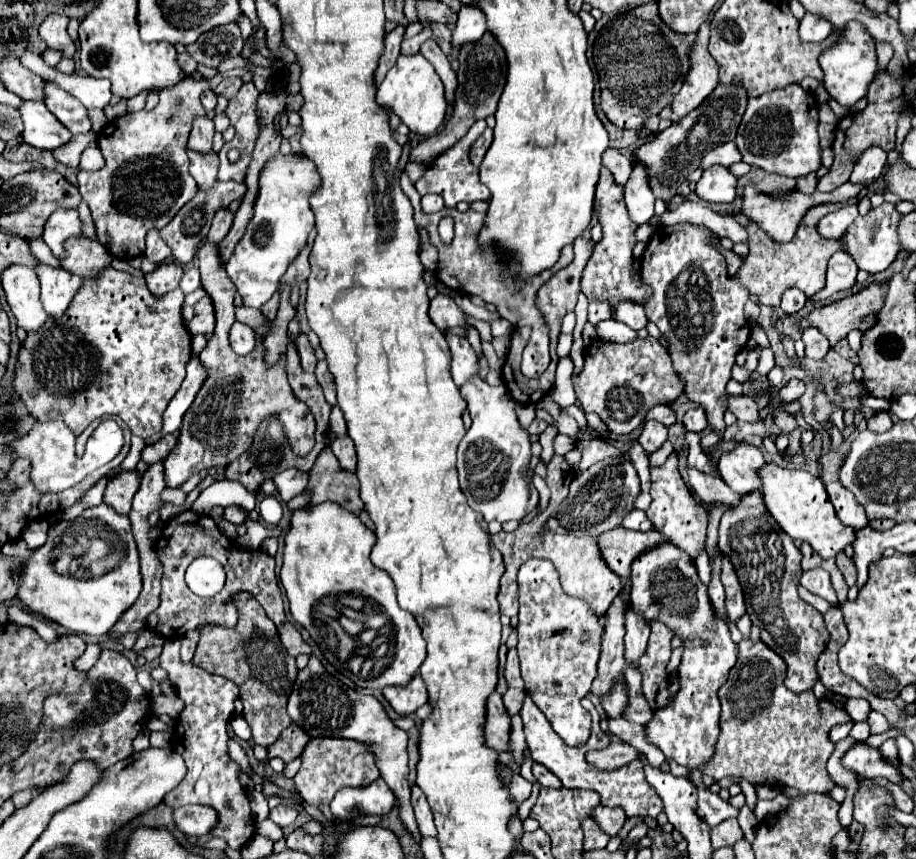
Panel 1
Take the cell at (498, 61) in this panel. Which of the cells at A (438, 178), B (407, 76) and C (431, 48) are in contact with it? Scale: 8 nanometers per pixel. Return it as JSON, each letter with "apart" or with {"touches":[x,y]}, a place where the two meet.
{"A":{"touches":[458,140]},"B":{"touches":[439,128]},"C":{"touches":[455,87]}}

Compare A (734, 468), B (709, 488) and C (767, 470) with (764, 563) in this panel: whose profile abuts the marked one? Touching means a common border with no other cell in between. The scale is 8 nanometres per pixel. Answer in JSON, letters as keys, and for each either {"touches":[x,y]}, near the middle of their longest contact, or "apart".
{"A":{"touches":[749,492]},"B":{"touches":[736,504]},"C":{"touches":[774,520]}}

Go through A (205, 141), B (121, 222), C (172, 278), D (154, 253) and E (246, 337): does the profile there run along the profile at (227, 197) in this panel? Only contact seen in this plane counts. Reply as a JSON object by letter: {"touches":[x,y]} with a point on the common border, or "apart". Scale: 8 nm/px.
{"A":"apart","B":{"touches":[179,209]},"C":{"touches":[178,262]},"D":{"touches":[165,244]},"E":"apart"}

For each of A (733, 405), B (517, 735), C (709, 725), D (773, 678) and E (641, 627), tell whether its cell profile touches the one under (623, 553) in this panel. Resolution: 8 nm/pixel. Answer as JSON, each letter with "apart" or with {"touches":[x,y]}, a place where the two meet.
{"A":"apart","B":"apart","C":{"touches":[642,554]},"D":"apart","E":"apart"}

